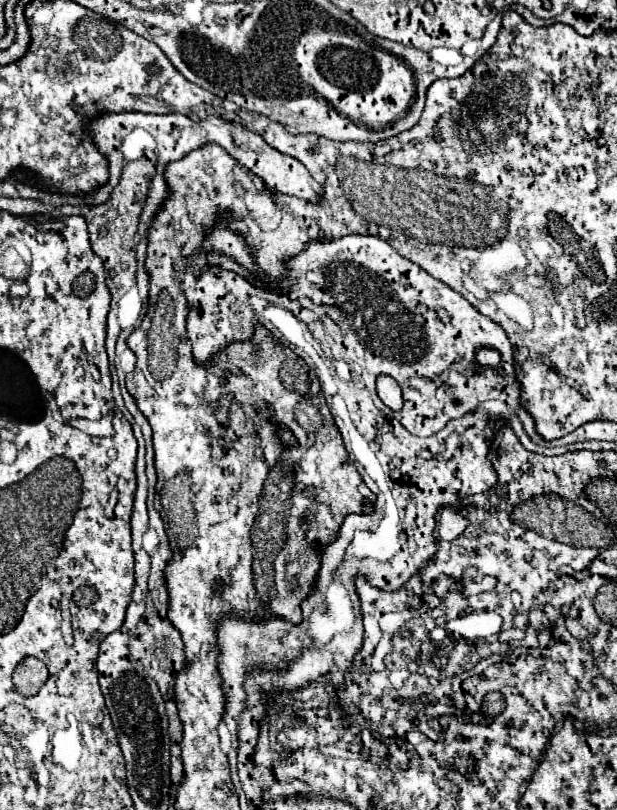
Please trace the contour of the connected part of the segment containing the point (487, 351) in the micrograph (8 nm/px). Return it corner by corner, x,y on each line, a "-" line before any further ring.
476,348
476,362
486,368
500,368
502,356
496,348

